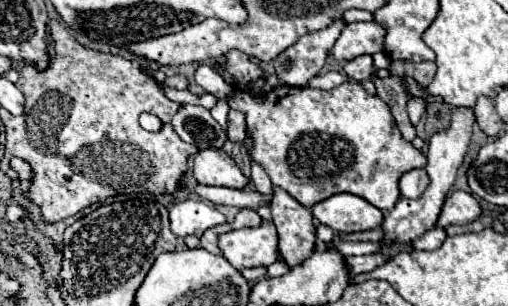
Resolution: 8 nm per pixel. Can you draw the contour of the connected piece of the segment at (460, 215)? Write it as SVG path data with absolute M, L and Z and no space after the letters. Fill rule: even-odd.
M452 191L442 207L442 213L438 217L436 227L448 227L448 225L468 225L474 219L478 219L482 213L478 201L466 193L466 191Z

